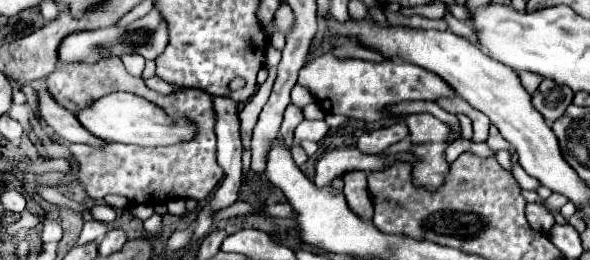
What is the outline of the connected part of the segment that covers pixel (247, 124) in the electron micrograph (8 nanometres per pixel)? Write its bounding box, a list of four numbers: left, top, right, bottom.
[240,68,277,147]

